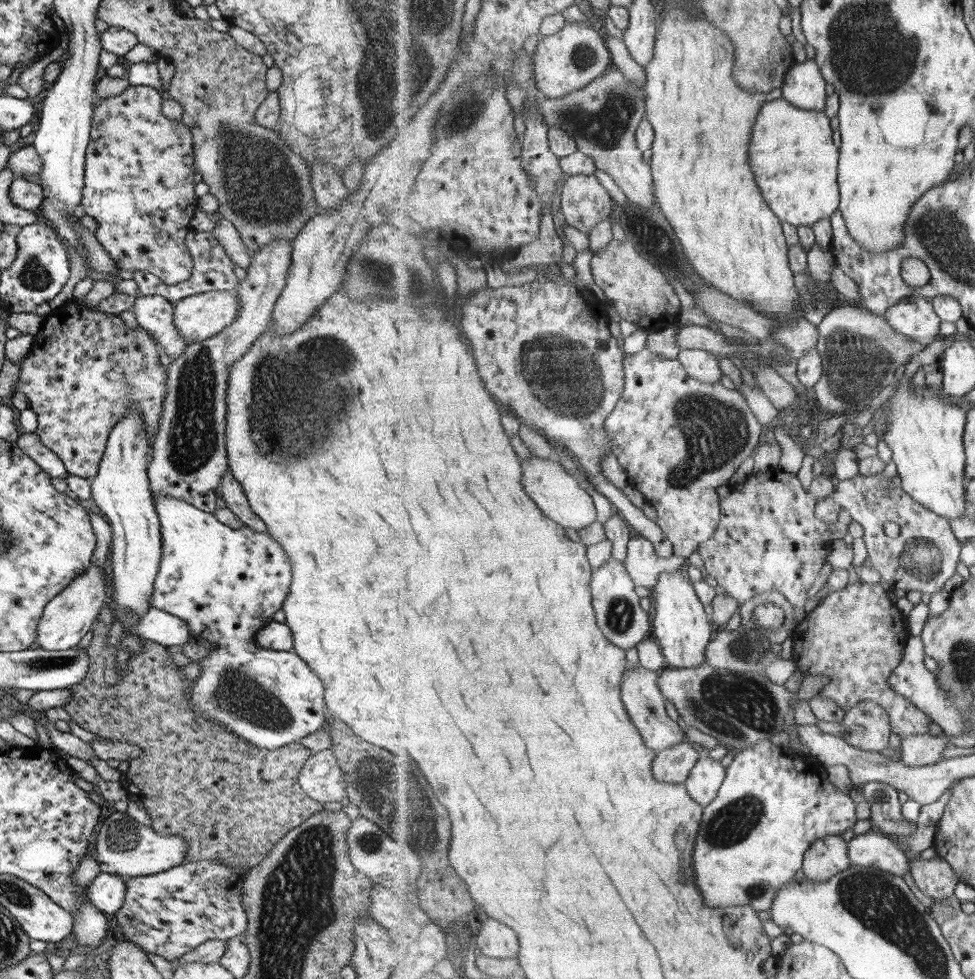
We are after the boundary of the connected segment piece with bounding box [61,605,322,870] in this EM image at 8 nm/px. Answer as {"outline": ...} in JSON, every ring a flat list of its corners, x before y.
{"outline":[[103,605,99,609,99,617,95,627,92,631,91,639,86,639,82,644,84,651,88,656,89,670,85,674,83,680,79,680,77,684,73,684,69,689,71,690,71,702,68,705,62,706,62,710,69,715,69,719,75,722,77,726,80,726,83,730,93,733,101,737,102,739,111,739,111,741,125,742,129,745,136,745,143,751,143,754,139,758,127,760,128,770,122,775,123,787,127,791,128,800,137,800,147,811,147,815,150,820,150,827,157,834,176,834,180,836,186,842,186,849,184,852,184,862,197,862,199,860,218,860,223,864,230,864,232,868,236,870,246,870,255,866,258,862,261,862,267,853,272,849,272,846,288,831,295,828,297,825,301,825,301,822,305,821,309,816,320,812,322,810,322,804,315,802,309,795,306,795,301,786,298,784,298,776,302,769,303,763,309,758,311,754,307,748,303,748,301,744,292,743,289,745,281,746,277,750,259,750,251,744,245,744,243,740,235,738,231,732,227,732,225,728,219,723,208,721,207,719,197,718,197,714,189,708,189,685,191,680,185,680,181,676,181,670,179,670,169,659,169,652,162,644,141,639,141,650,133,655,127,662,127,670,125,674,115,674,116,664,116,646,107,644,108,630,113,622,113,612,108,605]]}

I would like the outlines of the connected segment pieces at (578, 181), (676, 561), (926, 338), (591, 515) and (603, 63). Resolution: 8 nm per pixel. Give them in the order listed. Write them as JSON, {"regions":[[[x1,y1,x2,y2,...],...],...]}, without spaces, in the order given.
{"regions":[[[594,174,568,175,562,183,560,209,567,225,591,233,599,223,611,219,615,203]],[[633,534,628,544,626,569,639,586,653,590,662,572,679,571,684,557,663,558,657,554,656,546,641,534]],[[911,295,902,298,886,314,890,326,910,341,917,341,924,346,940,340,942,318,936,313,929,298]],[[531,455,531,459,521,461,523,464,524,487,528,495,544,510,549,518,565,528,583,530,597,520,597,508,591,494,584,490,585,479,573,476,565,470,558,459,538,458]],[[567,22,557,33,541,39,533,60,537,87,549,98,563,98,581,90,613,66,612,53,602,32,584,22]]]}

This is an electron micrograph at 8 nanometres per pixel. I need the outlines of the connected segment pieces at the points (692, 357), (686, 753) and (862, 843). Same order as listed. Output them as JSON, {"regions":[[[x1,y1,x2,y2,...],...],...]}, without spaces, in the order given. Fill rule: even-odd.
{"regions":[[[682,349,678,359,683,363,689,376,703,382,717,382,724,374,720,359,708,350]],[[689,744,671,747,659,752,653,761,653,774,657,780,681,784,689,778,693,766,699,760,699,752]],[[873,829,854,836,848,845,849,856,855,866,877,867,901,876,910,872,913,855,888,838,886,833]]]}

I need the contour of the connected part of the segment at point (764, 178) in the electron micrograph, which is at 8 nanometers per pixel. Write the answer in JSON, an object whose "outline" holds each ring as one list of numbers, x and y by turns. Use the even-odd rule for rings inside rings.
{"outline":[[783,96,767,101,757,115,753,142,751,142,751,166,757,174,757,184,761,186,765,200,781,222,789,223,796,228,814,227,817,222,833,217,840,208,840,146,835,146,831,120,824,111,803,110,790,103]]}

